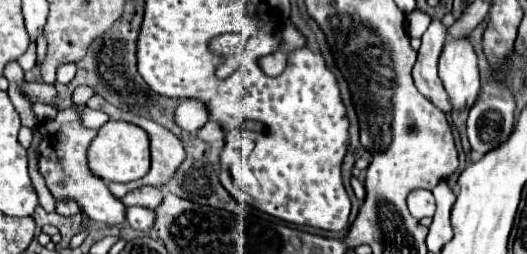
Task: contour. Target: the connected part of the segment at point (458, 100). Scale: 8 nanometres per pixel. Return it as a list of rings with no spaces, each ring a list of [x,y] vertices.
[[[448,37],[438,71],[454,109],[470,107],[476,101],[480,91],[478,57],[466,37]]]

